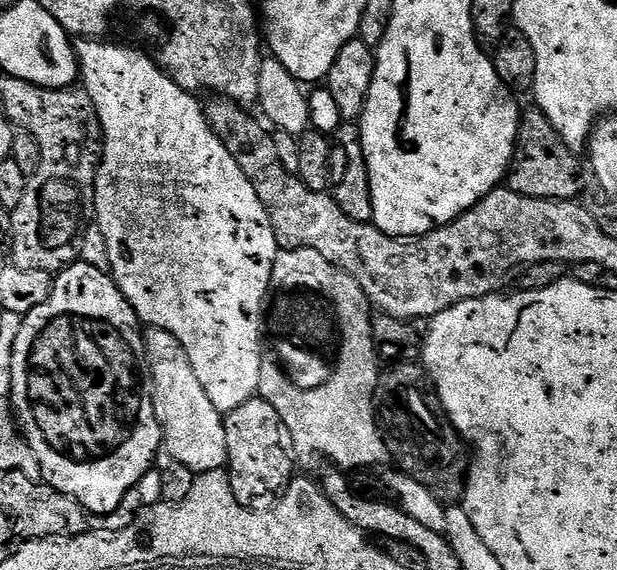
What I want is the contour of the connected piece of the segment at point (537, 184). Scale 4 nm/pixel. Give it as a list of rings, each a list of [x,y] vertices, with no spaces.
[[[528,106],[519,117],[519,132],[515,142],[515,158],[507,173],[505,186],[513,193],[534,199],[578,200],[583,187],[583,171],[579,168],[580,156],[561,141],[557,129],[538,107]]]

